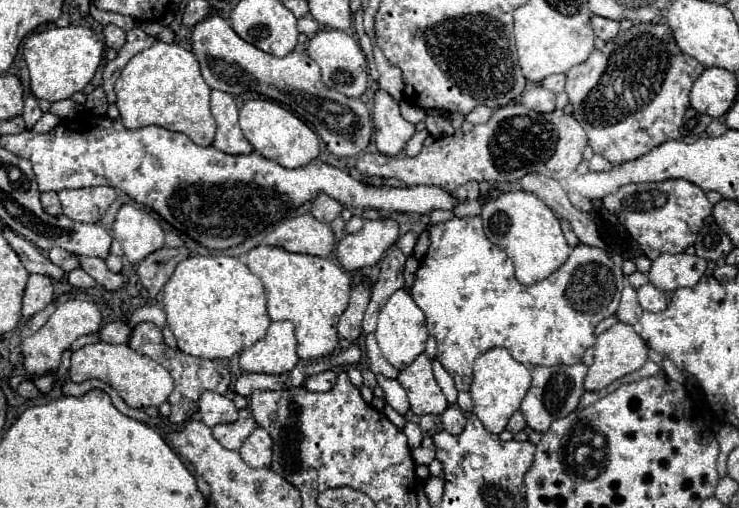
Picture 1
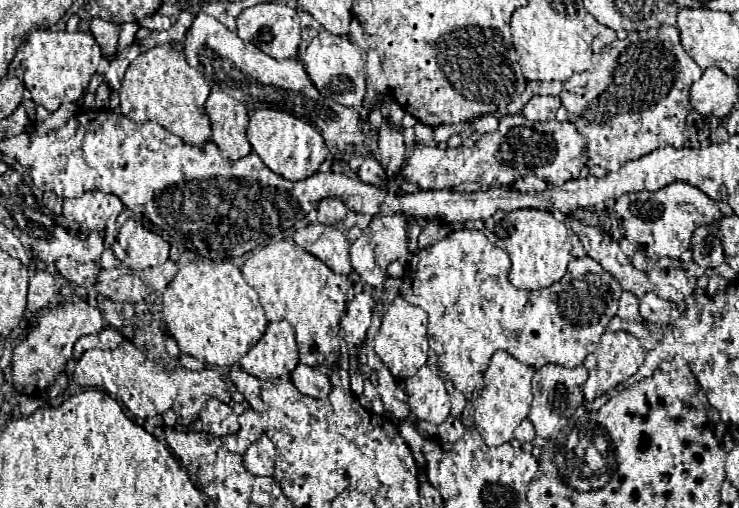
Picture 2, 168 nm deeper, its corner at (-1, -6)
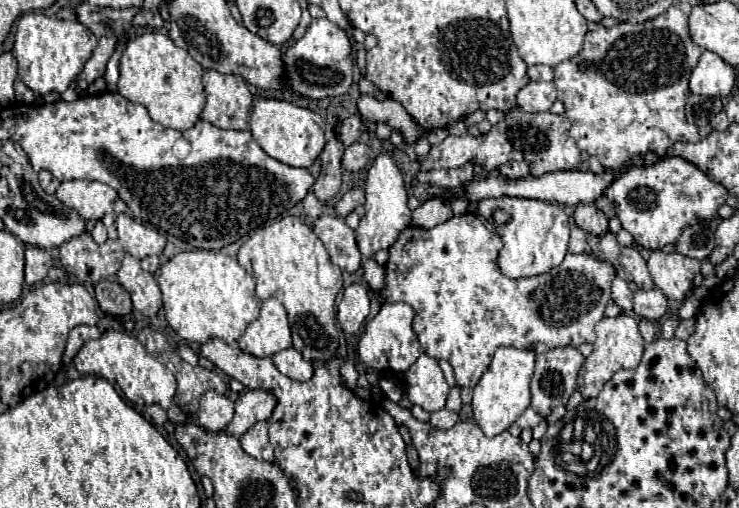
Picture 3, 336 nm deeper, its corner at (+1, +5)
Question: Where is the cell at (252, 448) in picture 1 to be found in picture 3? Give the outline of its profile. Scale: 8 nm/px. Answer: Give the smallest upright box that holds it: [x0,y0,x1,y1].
[240,421,274,461]

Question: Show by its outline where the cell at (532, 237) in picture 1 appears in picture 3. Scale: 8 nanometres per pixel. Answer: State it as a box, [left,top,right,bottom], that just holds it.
[476,197,570,277]

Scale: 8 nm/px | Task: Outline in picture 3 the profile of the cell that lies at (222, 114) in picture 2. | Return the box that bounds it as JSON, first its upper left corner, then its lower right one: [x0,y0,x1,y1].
[202,71,252,131]

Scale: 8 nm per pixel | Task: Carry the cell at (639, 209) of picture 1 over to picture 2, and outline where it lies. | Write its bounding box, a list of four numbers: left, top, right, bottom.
[616,182,720,262]

